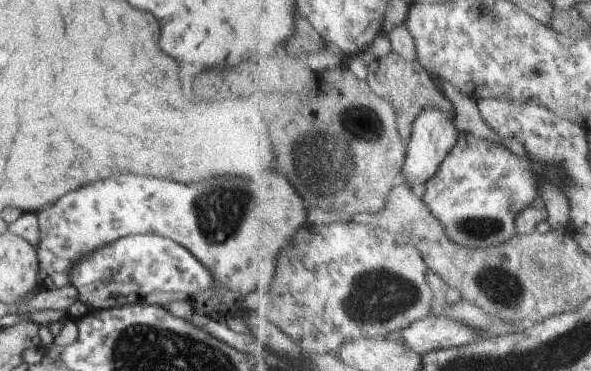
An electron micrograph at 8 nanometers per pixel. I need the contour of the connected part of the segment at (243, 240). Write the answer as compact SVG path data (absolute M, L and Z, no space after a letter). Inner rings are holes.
M117 174L117 176L111 176L111 178L105 178L105 180L99 180L95 184L89 184L89 186L83 186L75 192L69 192L65 194L63 198L59 198L55 204L51 204L51 208L42 208L36 212L37 228L38 228L38 242L36 245L36 259L38 260L38 286L40 289L53 290L55 288L63 288L63 286L71 285L70 281L70 270L74 263L77 263L83 257L89 257L91 253L100 249L103 245L110 245L121 237L128 237L129 235L140 235L140 234L156 234L162 237L170 238L177 244L180 244L195 260L198 260L207 272L211 275L214 285L212 289L194 294L191 298L188 298L191 303L192 310L198 315L209 316L209 308L211 304L201 304L201 302L227 302L227 300L244 300L249 299L249 292L257 290L257 288L269 288L275 274L277 274L277 256L279 252L289 244L289 240L285 240L285 234L289 234L289 226L287 226L287 232L285 232L285 224L287 224L287 218L291 220L291 228L293 228L293 222L299 222L299 226L305 226L307 222L307 206L303 202L303 198L299 196L299 192L289 184L289 182L283 182L281 178L281 186L277 184L275 188L273 186L263 186L263 184L257 184L253 186L251 182L243 180L243 178L209 178L205 182L191 182L191 184L179 184L179 182L171 182L171 180L161 180L161 178L147 178L143 180L143 176L133 176L133 174Z

